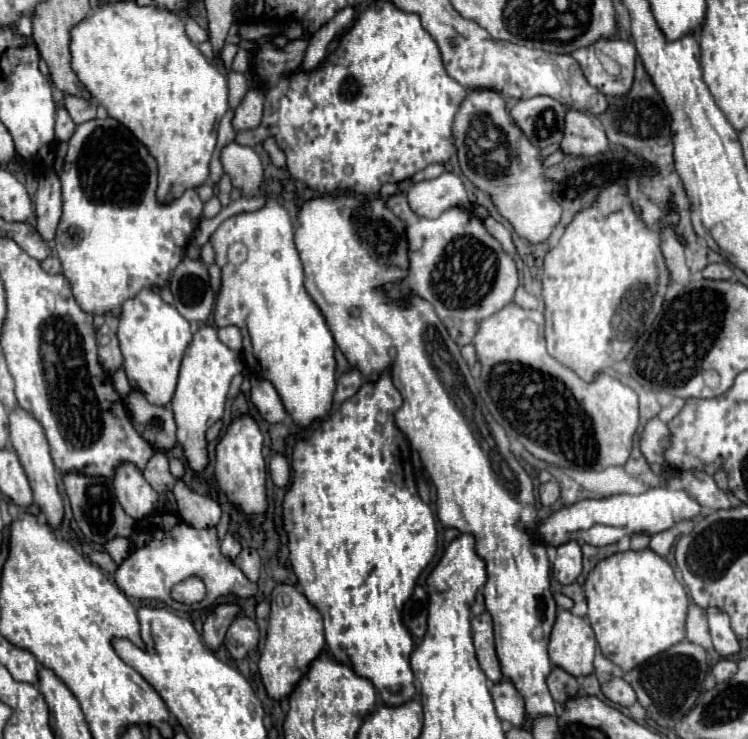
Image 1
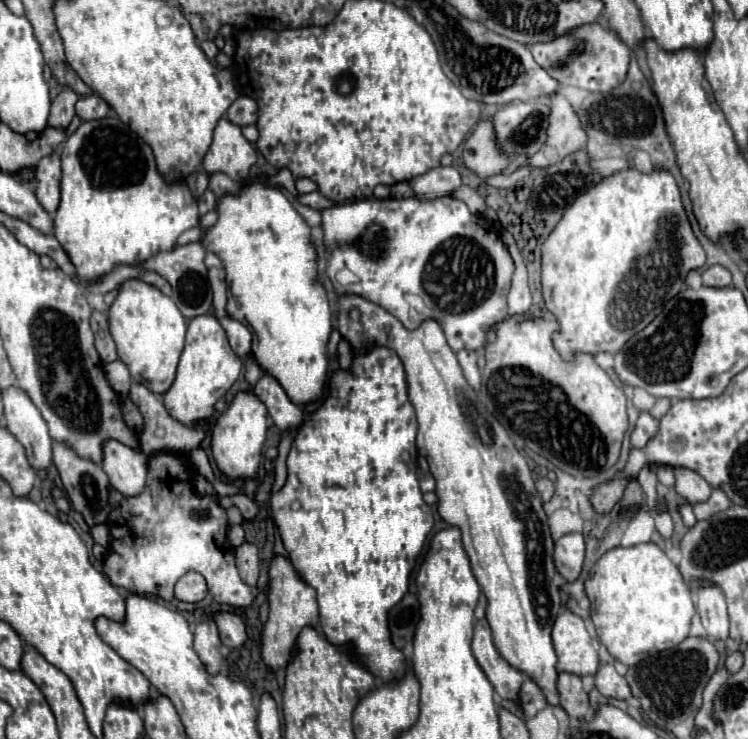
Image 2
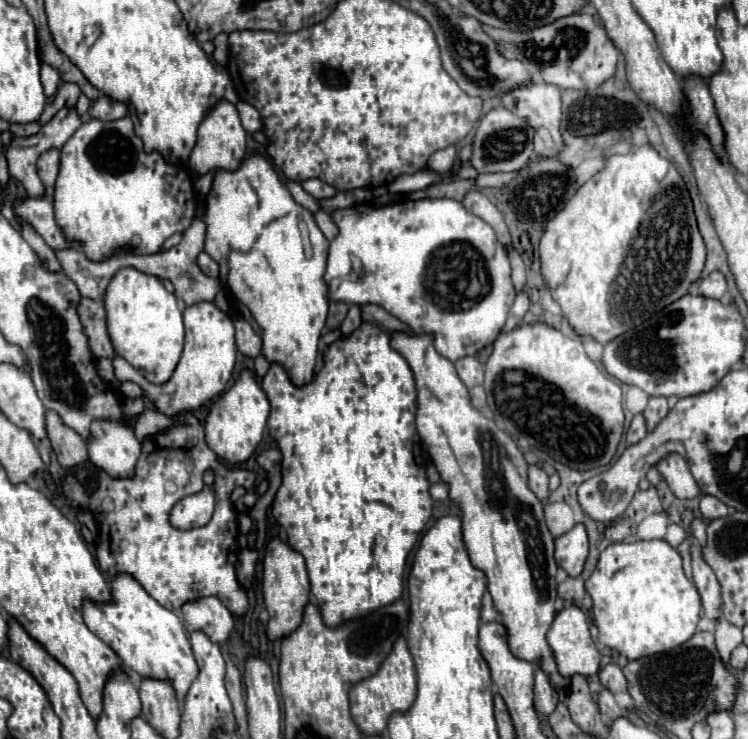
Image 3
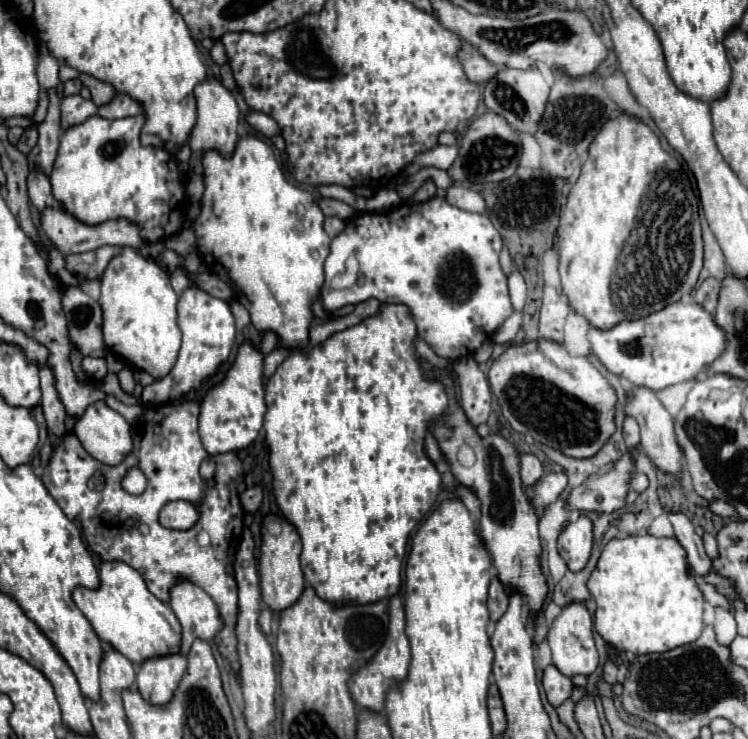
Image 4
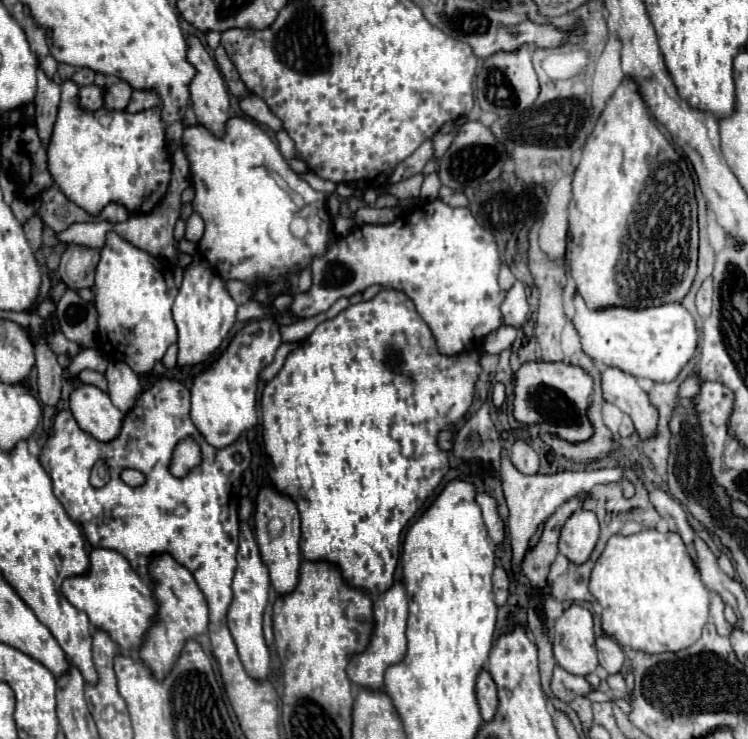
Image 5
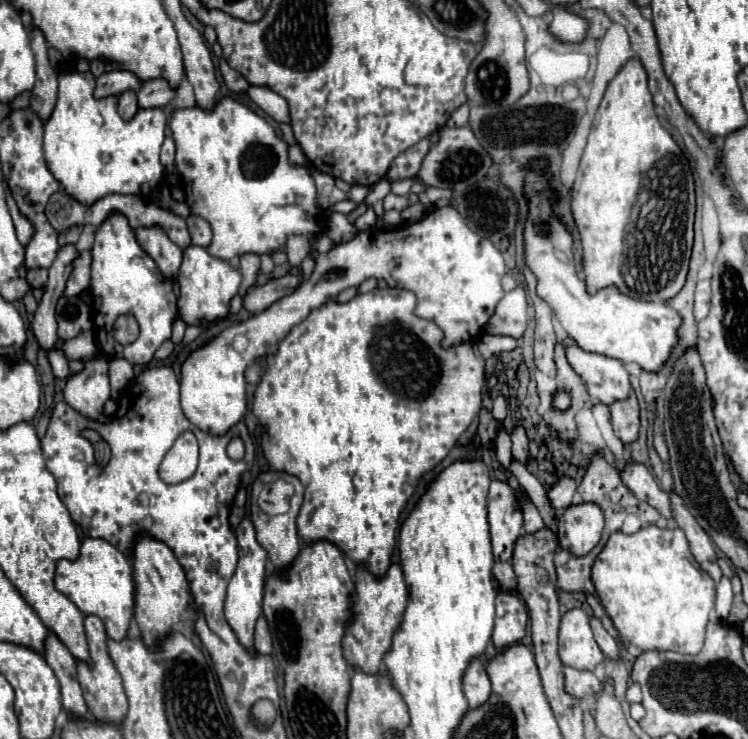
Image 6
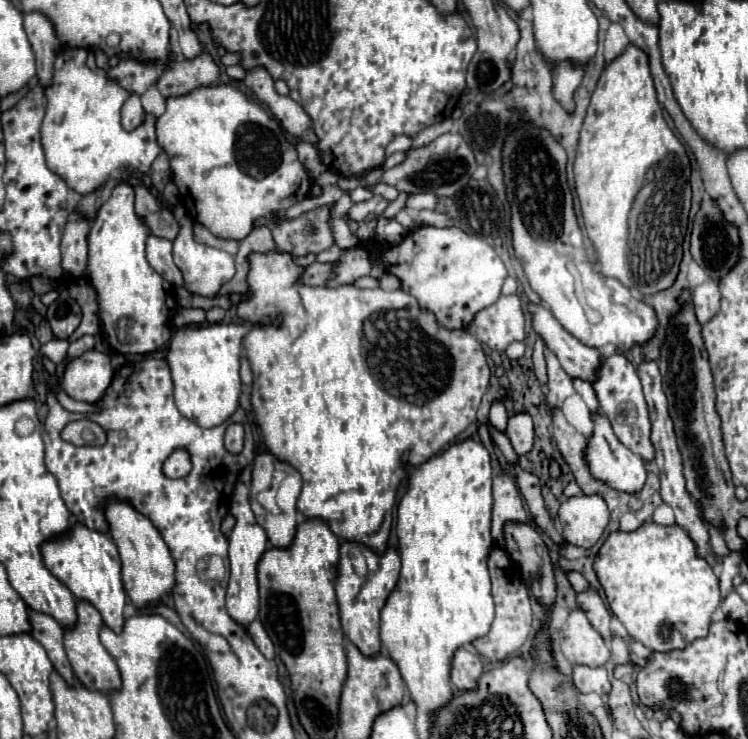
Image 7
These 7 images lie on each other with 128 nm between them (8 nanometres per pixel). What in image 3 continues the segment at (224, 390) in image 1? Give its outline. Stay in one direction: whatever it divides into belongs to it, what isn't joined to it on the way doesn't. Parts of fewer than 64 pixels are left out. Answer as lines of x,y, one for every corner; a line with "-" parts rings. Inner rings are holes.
198,302
186,306
184,310
184,326
186,326
186,342
182,358
172,374
172,378
164,384
148,384
134,368
130,368
124,358
114,358
114,372
118,380
134,380
144,390
144,398
154,404
154,408
162,414
178,414
184,410
196,410
204,402
220,396
226,388
234,362
236,362
236,344
234,344
234,324
232,318
222,312
214,302

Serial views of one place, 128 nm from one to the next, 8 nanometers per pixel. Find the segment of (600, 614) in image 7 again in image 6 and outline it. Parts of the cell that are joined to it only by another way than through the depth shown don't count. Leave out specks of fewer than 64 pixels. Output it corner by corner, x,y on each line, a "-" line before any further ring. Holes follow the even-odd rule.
590,616
590,626
592,626
592,632
594,632
594,638
598,642
598,646
602,648
604,656
606,658
618,658
620,656
620,648
618,648
618,642
604,630
600,618
596,616

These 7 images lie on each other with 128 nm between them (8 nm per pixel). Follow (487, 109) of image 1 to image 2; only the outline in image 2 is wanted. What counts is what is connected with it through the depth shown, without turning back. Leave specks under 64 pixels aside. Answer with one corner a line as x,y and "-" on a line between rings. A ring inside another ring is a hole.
490,120
480,122
476,126
472,136
464,144
462,156
464,156
466,168
470,168
482,180
492,176
492,174
500,174
510,164
508,156
504,156
500,152
500,148
496,148

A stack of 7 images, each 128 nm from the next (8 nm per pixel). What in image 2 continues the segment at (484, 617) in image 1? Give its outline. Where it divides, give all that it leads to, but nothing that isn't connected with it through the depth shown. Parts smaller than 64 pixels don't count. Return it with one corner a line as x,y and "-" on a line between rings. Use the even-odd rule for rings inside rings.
486,618
476,622
474,640
472,640
472,652
474,652
476,660
478,660
478,664
482,666
484,674
492,682
494,690
498,692
498,696
504,698
504,700
518,702
524,674
520,670
516,670
514,666
510,666
500,656
500,652
496,650
494,642
492,642
492,630
490,630

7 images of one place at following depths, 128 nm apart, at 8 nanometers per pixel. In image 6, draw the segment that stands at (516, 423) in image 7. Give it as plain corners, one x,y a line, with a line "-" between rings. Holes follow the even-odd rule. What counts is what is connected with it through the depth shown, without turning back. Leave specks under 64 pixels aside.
516,426
512,430
512,456
520,462
528,460
528,436
524,426

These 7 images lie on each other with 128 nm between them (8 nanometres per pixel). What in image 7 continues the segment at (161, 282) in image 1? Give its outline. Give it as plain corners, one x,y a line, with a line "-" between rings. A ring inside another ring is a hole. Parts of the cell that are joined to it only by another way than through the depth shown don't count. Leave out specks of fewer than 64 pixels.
64,46
54,62
52,84
44,88
46,114
42,120
42,146
46,164
78,194
94,192
106,180
128,180
132,186
140,184
130,172
148,172
154,158
160,154
154,132
154,116
146,116
144,124
126,132
120,124
120,108
130,92
116,80
110,80
104,70
90,70
86,66
86,48

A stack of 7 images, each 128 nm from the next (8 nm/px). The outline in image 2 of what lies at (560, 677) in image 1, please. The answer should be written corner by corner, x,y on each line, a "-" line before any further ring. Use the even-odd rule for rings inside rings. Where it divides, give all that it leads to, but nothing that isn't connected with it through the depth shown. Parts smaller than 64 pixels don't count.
562,672
558,676
558,688
560,688
560,706
568,712
568,716
584,720
590,710
590,702
588,694
582,690
580,676

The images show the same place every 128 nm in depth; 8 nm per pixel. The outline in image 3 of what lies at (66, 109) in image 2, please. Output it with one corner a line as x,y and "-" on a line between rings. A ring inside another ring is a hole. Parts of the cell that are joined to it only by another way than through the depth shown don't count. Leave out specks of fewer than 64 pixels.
62,84
60,88
58,88
58,92
56,92
56,98
44,108
44,112
42,112
42,116
40,116
40,124
46,124
60,108
64,108
64,104
76,104
76,100
78,100
78,96
80,96
80,88
78,88
78,84

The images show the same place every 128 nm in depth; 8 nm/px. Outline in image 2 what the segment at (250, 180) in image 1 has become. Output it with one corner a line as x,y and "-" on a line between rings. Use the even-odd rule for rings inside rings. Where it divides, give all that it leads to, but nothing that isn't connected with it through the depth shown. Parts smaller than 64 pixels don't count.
220,118
214,128
212,144
202,160
204,170
208,174
224,172
232,180
246,180
254,164
256,152
242,136
242,128
238,124
232,124
228,118

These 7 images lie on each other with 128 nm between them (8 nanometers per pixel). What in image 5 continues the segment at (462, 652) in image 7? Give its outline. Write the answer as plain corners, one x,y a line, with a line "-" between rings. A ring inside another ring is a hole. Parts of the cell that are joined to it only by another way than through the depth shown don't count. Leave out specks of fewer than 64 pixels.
480,670
476,676
476,700
480,706
480,714
484,720
492,720
496,708
498,708
498,696
496,696
496,684
488,670

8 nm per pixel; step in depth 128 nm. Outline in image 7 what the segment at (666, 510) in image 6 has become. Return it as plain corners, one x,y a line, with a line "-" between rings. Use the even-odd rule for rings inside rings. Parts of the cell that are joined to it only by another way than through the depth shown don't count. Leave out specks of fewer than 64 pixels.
594,412
592,414
592,422
594,422
594,432
586,440
586,448
584,448
584,460
586,460
588,468
590,468
590,474
596,480
604,482
606,486
610,486
614,490
620,490
620,492
640,492
642,484
646,482
646,466
640,460
640,456
630,452
616,438
616,434
612,432
612,426
610,426
610,420
604,414

